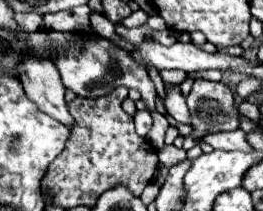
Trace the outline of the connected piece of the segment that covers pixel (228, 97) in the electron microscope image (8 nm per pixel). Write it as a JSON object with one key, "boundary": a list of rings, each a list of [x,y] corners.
{"boundary":[[[195,79],[191,93],[187,95],[187,105],[193,133],[185,137],[185,151],[197,145],[197,141],[201,141],[207,133],[239,129],[239,111],[233,107],[235,95],[225,83]]]}

